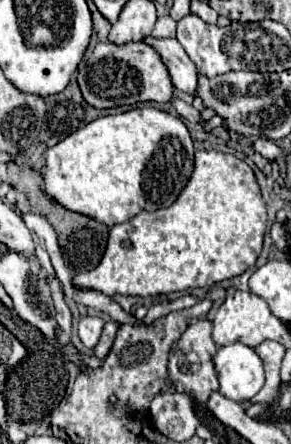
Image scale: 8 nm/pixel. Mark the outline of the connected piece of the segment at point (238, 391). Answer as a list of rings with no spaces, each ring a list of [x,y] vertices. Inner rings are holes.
[[[240,342],[220,346],[214,356],[214,368],[222,394],[238,404],[254,398],[264,384],[262,360]]]

